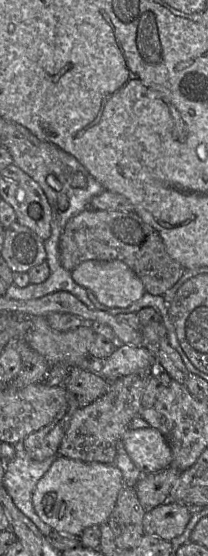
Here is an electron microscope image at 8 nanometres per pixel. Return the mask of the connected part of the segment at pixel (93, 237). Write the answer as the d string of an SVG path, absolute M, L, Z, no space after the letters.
M89 207L68 221L60 236L59 250L61 265L68 271L89 260L119 260L136 273L146 292L152 295L163 295L186 269L168 254L159 233L135 212Z

